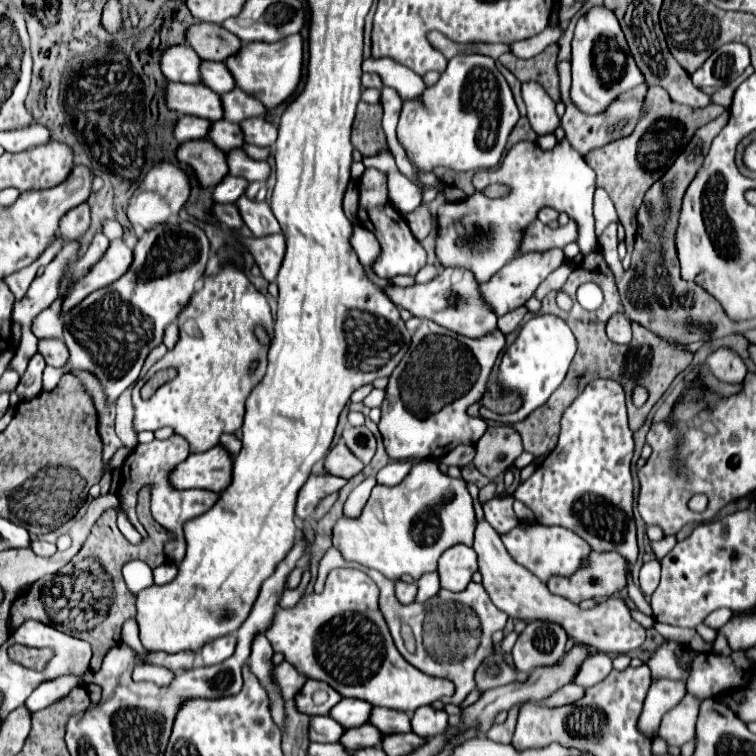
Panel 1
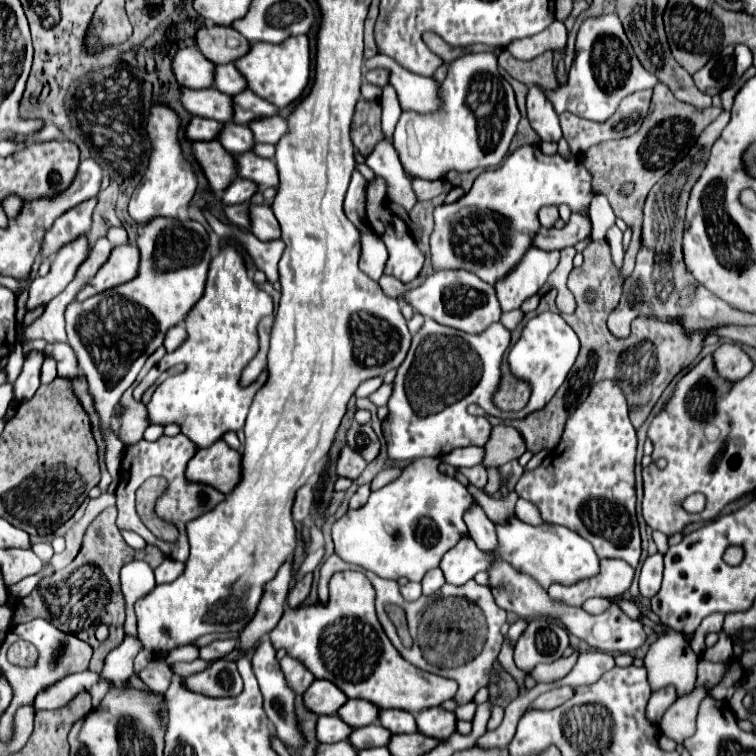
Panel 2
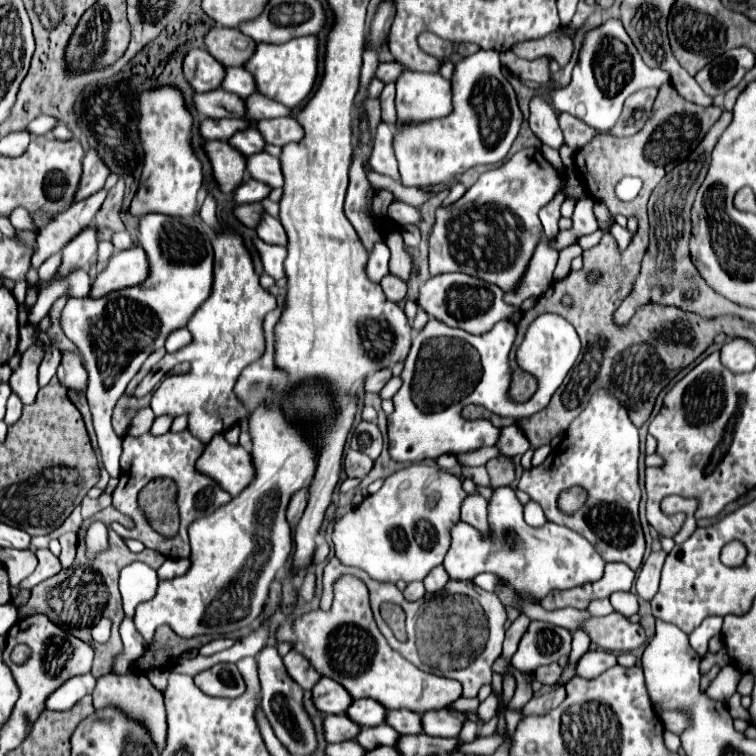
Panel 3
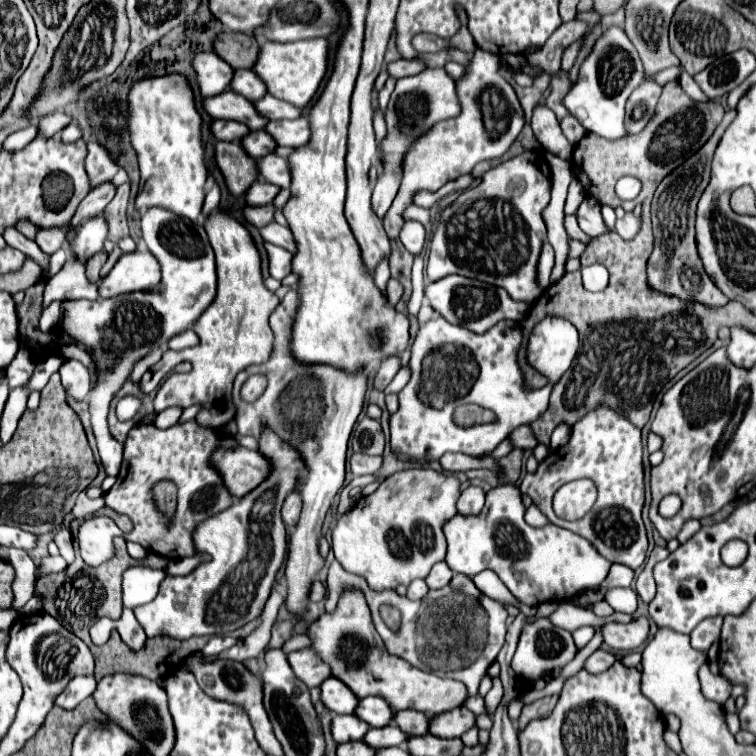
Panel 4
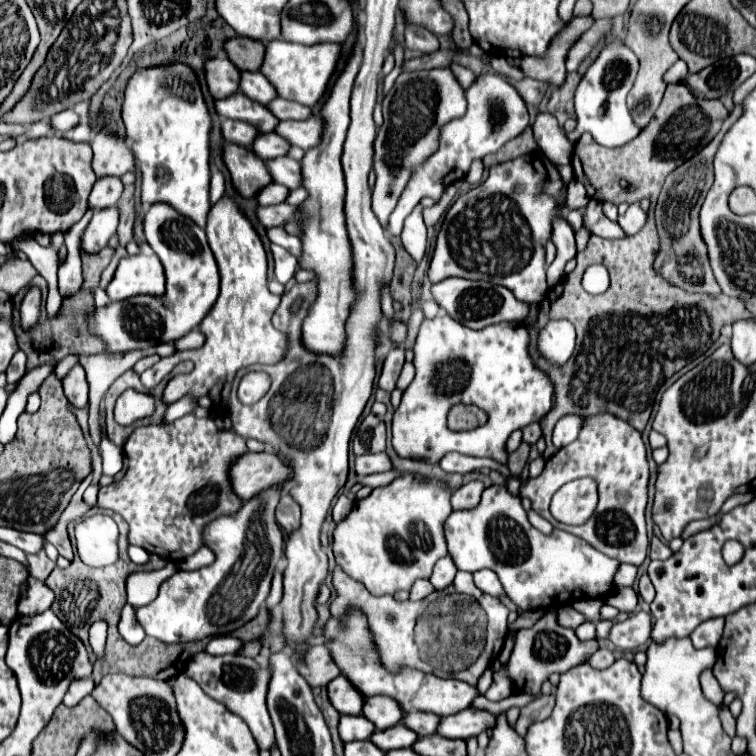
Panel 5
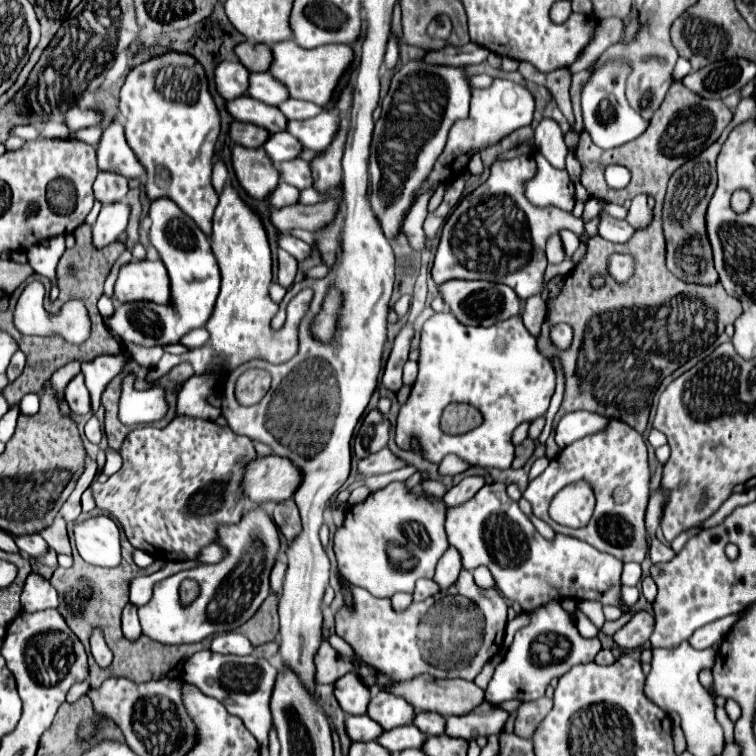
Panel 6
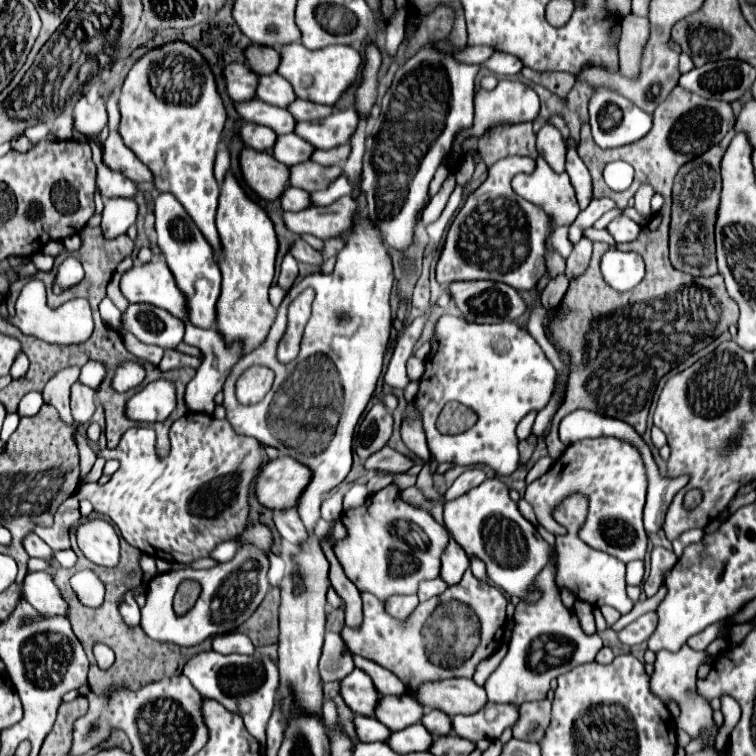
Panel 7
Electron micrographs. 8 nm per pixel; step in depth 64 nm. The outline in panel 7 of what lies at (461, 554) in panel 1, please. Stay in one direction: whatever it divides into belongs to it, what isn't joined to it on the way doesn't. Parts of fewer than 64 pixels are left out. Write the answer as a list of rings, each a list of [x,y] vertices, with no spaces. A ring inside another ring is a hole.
[[[486,478],[480,486],[446,502],[444,524],[470,556],[474,554],[484,560],[492,584],[500,586],[508,596],[528,598],[528,586],[548,564],[552,548],[542,540],[536,526],[518,512],[516,502],[508,494],[508,486],[500,478]],[[570,532],[566,536],[558,536],[556,554],[558,554],[556,582],[560,588],[566,586],[568,590],[572,590],[576,598],[592,604],[594,608],[608,604],[616,608],[620,614],[628,614],[632,610],[634,602],[626,594],[626,576],[624,576],[626,566],[620,560],[616,560],[614,556],[608,556],[606,552],[590,548],[578,538],[578,534],[570,534]]]

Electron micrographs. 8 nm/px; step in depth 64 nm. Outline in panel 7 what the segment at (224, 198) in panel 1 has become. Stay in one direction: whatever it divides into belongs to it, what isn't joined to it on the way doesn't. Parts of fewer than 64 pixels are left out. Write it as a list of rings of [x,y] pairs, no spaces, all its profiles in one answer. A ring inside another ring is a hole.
[[[290,186],[290,190],[284,192],[280,202],[282,202],[282,210],[286,210],[286,212],[302,212],[312,206],[310,194],[300,188],[294,188],[294,186]]]

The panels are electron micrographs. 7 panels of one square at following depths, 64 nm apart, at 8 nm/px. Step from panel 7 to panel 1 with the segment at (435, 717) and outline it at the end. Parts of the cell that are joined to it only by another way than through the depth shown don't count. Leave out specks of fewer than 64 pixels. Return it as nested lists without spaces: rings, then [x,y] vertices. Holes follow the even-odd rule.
[[[372,708],[370,722],[376,728],[380,728],[380,732],[384,732],[384,734],[404,734],[404,732],[412,732],[410,714],[400,712],[400,710]]]

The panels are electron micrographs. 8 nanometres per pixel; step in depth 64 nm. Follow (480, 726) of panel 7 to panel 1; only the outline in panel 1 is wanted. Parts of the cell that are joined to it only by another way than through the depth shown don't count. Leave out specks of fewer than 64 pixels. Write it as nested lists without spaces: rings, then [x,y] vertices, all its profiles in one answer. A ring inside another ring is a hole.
[[[424,706],[412,714],[412,732],[422,738],[440,736],[446,732],[446,728],[448,728],[448,714],[444,710]]]

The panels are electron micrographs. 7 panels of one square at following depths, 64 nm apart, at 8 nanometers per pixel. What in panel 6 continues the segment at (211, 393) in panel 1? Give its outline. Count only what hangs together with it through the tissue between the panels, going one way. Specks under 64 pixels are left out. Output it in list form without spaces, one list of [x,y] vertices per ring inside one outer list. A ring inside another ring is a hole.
[[[226,186],[214,212],[212,230],[214,232],[210,242],[220,266],[222,288],[216,300],[214,314],[206,324],[206,330],[210,332],[210,342],[182,356],[164,354],[154,370],[170,370],[182,362],[190,362],[196,374],[204,374],[212,368],[228,374],[232,368],[252,358],[264,358],[272,364],[288,362],[298,352],[298,334],[274,332],[270,328],[270,320],[278,312],[278,304],[274,304],[268,296],[268,288],[272,282],[272,250],[264,222],[232,186]]]

